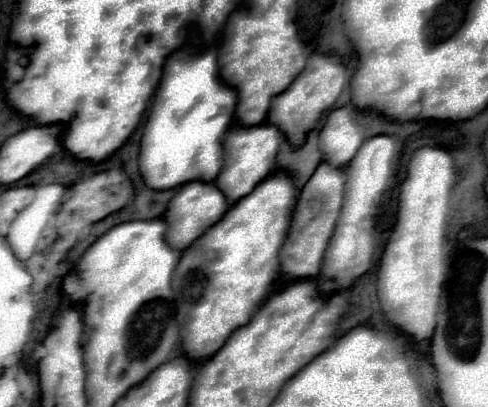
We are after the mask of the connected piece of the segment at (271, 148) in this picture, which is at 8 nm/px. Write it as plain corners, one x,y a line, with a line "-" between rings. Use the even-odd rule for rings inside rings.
259,124
253,128
233,126
229,130
227,142
223,142
225,166
221,168
221,172
215,180
215,186
225,194
227,204
235,204
237,200
241,200
241,196
247,196
249,192
253,192
253,188
261,180
265,180
265,176
271,174
281,140
283,140
283,134
271,124

